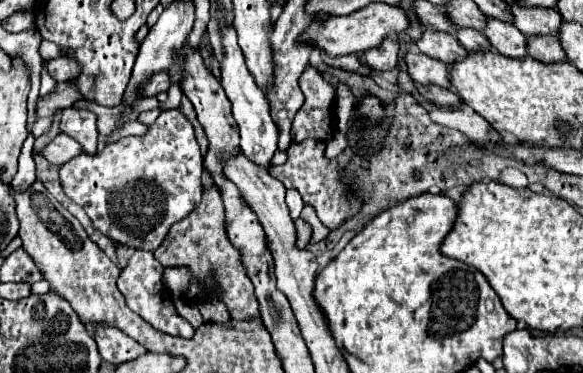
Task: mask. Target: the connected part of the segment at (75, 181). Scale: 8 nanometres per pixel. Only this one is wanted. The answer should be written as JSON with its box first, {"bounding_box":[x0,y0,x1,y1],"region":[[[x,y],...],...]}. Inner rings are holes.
{"bounding_box":[60,109,204,251],"region":[[[170,109],[162,111],[146,135],[122,137],[114,143],[108,143],[104,151],[94,157],[82,153],[64,163],[60,167],[60,185],[64,189],[64,195],[84,207],[94,227],[108,235],[114,243],[154,251],[162,243],[162,237],[166,237],[170,225],[182,221],[182,217],[188,217],[198,207],[198,201],[202,201],[202,173],[204,163],[194,127],[178,109]]]}

